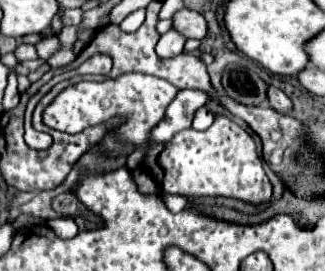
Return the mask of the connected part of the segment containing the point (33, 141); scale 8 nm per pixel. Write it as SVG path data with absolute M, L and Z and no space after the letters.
M25 110L25 142L31 146L31 148L39 148L39 150L45 150L51 146L53 138L45 132L37 132L33 126L31 126L31 112Z

